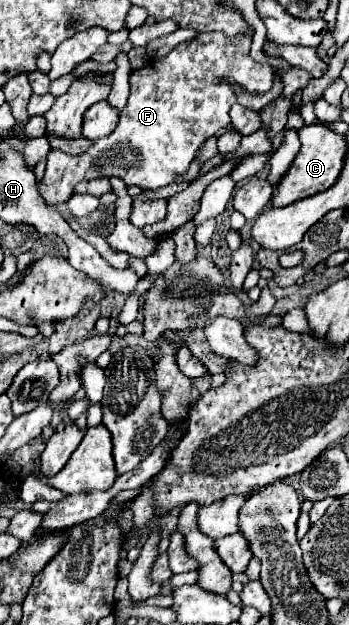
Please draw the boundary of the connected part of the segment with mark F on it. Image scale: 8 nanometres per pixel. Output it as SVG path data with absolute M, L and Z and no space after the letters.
M252 28L236 36L226 36L224 32L200 32L194 40L178 44L168 56L160 60L148 60L142 70L132 72L130 74L130 98L128 98L126 108L120 112L120 122L112 134L92 140L92 146L80 156L70 156L62 150L50 150L48 160L46 160L44 178L36 182L36 188L42 200L48 206L60 206L74 194L74 188L80 182L94 180L100 176L106 176L106 178L118 176L128 186L140 186L144 190L156 190L156 188L162 188L174 182L178 174L184 174L188 170L190 162L196 156L198 146L206 142L210 136L214 136L220 128L226 128L230 124L228 112L230 112L230 106L236 102L236 96L228 80L238 82L252 94L264 94L272 88L274 68L268 64L254 62L248 56L252 36L254 36Z

